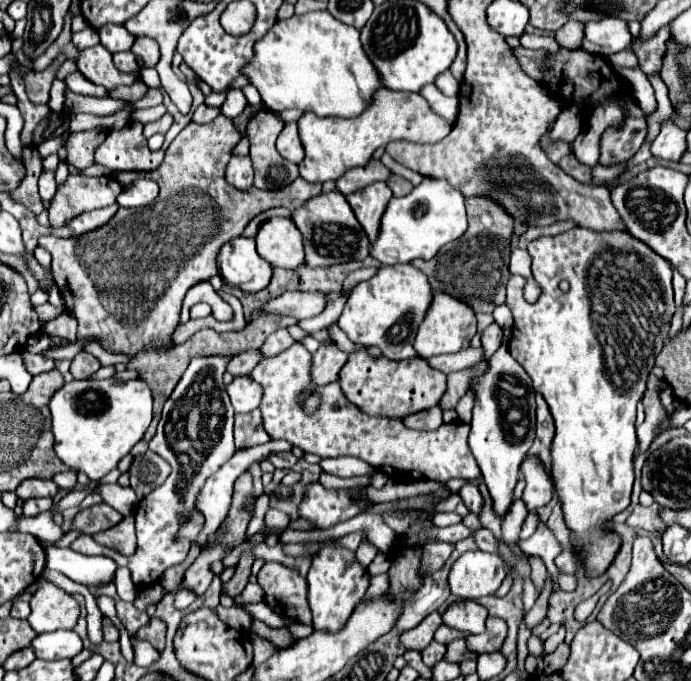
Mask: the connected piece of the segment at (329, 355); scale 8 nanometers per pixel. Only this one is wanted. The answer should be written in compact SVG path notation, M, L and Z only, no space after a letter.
M321 345L315 353L313 353L313 361L311 361L311 385L297 397L297 403L303 403L313 389L317 387L325 387L333 381L337 381L341 365L345 365L347 361L347 353L341 353L341 349L337 349L337 345Z

